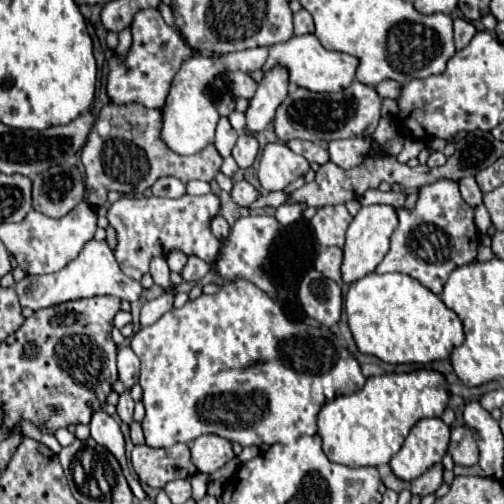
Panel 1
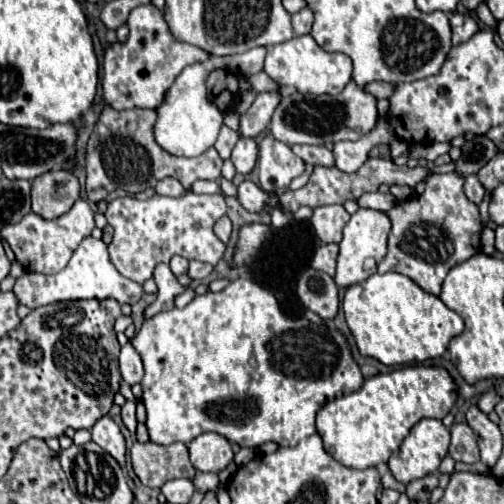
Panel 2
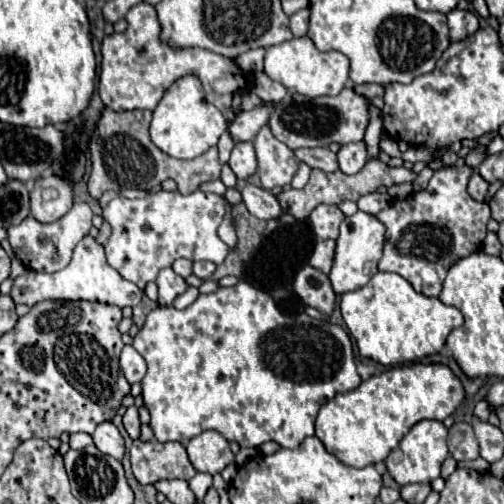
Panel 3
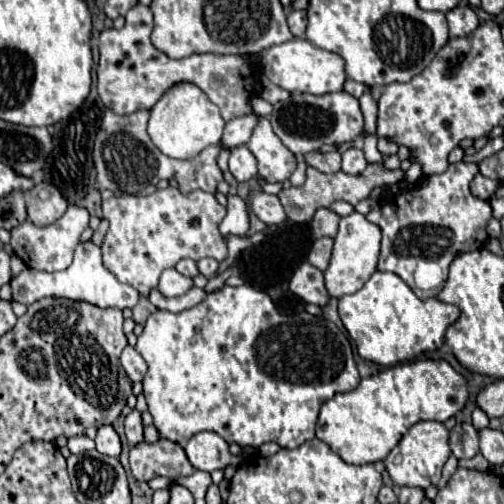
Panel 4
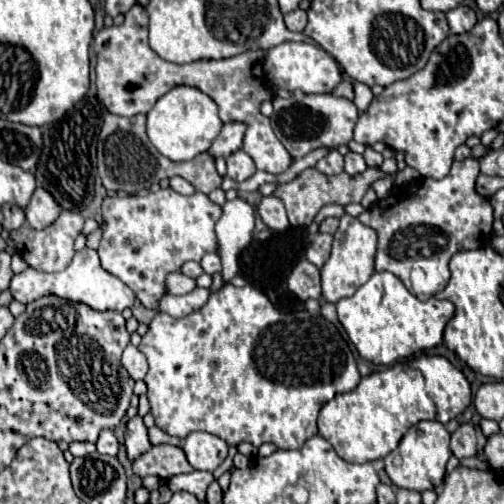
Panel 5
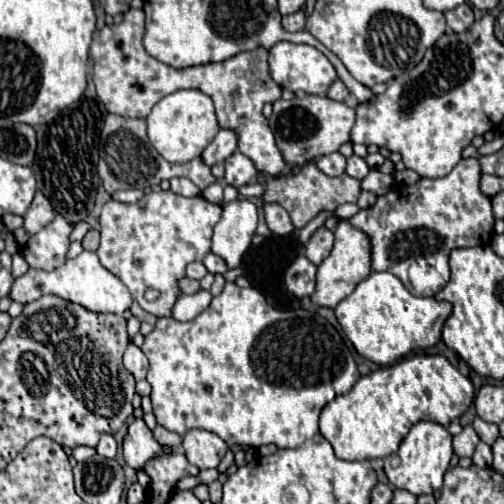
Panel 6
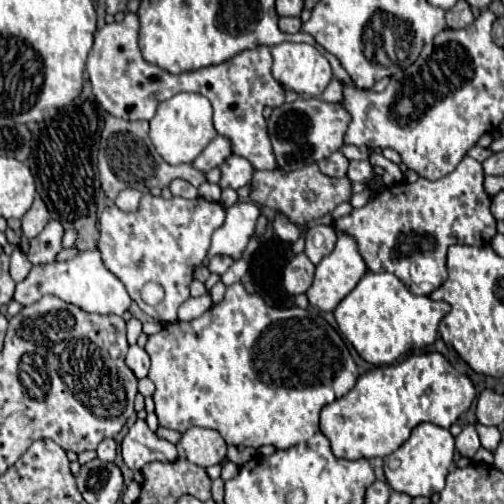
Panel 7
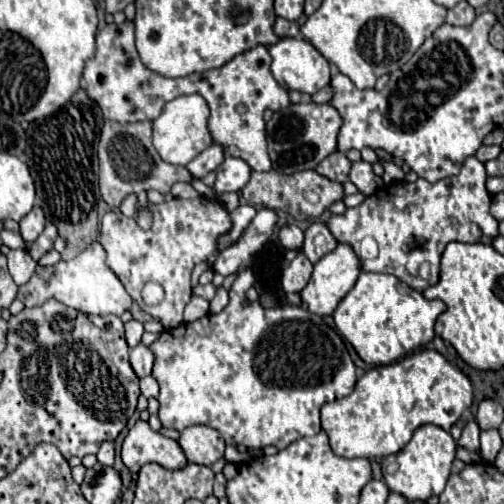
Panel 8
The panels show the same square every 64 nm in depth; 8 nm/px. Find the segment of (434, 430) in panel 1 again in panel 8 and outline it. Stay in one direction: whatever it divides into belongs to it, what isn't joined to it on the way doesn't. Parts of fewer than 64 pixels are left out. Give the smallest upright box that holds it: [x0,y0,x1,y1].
[382,424,456,502]

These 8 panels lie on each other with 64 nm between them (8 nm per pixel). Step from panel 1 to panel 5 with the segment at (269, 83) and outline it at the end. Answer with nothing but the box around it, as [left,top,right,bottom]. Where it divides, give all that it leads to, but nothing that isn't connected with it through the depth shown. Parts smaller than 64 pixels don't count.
[208,122,246,158]

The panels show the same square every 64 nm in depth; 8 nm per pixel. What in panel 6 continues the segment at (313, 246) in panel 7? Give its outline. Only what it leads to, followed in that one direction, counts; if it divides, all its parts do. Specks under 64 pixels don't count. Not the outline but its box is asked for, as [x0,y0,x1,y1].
[306,226,334,266]

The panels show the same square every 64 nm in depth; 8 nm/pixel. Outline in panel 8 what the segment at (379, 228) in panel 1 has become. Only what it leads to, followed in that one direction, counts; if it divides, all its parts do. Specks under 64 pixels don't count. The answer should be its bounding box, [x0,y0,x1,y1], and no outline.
[300,244,360,316]

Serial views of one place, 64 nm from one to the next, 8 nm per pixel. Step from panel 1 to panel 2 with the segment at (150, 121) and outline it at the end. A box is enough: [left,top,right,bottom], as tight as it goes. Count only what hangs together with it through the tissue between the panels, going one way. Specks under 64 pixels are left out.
[86,106,222,202]

